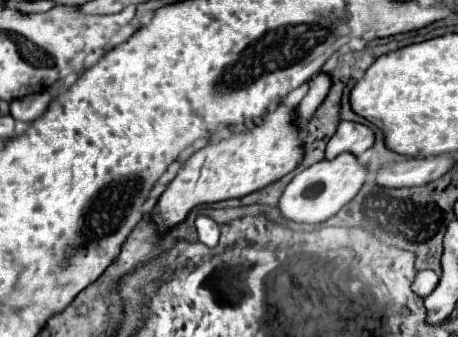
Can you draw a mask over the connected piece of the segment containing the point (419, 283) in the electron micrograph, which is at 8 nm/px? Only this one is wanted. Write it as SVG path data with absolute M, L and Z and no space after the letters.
M425 269L425 271L417 271L417 277L415 277L411 289L413 289L417 295L427 297L427 295L435 289L437 281L439 281L439 277L437 277L435 271L429 271L429 269Z

